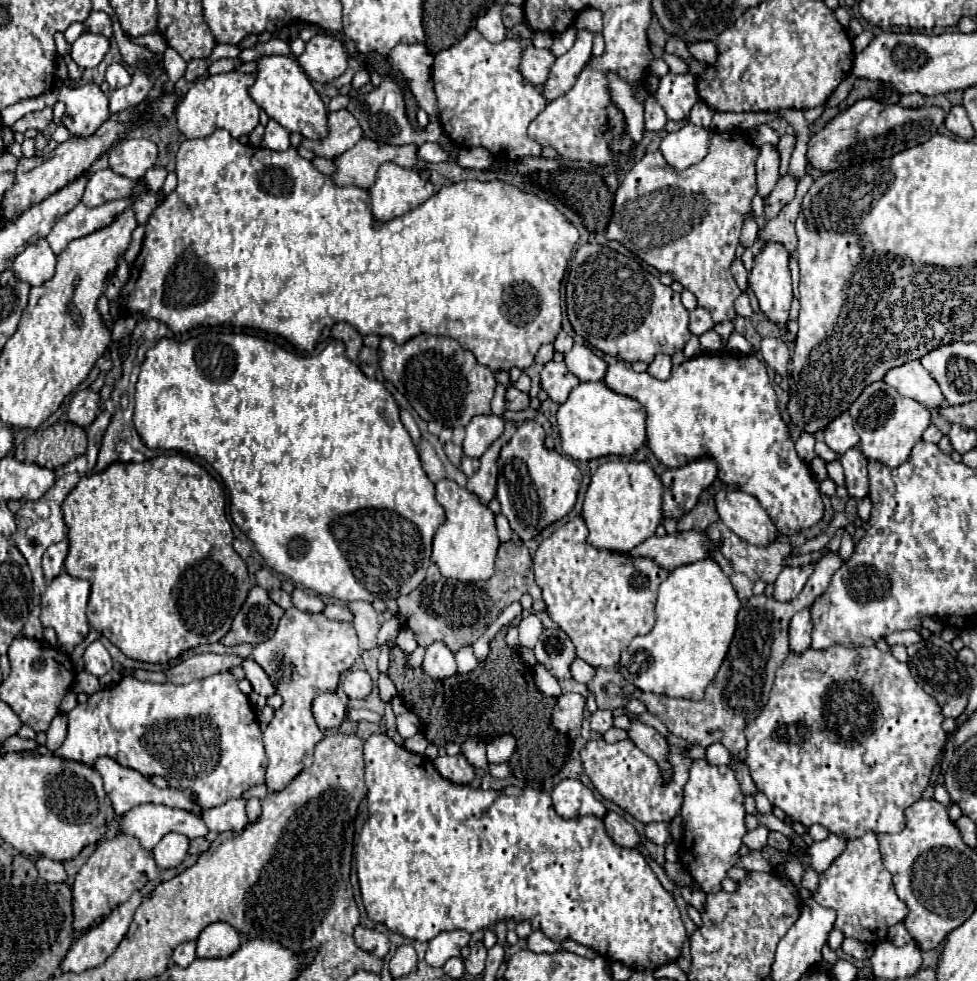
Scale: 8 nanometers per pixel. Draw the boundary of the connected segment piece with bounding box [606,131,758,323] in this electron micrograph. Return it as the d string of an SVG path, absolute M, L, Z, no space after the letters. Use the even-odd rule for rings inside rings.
M740 131L714 133L710 139L708 155L700 163L690 165L684 171L676 171L674 167L670 167L660 151L646 153L624 175L624 181L616 191L616 205L606 229L606 237L620 241L660 273L670 273L674 281L682 283L684 289L696 295L698 305L708 309L716 323L734 321L734 301L742 291L738 289L730 267L734 263L740 229L746 215L752 211L752 197L756 195L756 159L758 147L754 147L750 139Z

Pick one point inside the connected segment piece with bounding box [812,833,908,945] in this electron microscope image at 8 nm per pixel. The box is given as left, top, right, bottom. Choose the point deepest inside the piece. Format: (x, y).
(858, 887)

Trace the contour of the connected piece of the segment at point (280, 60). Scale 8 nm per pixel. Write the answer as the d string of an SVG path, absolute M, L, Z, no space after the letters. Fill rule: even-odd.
M262 57L258 61L256 83L250 87L250 97L268 113L270 119L286 127L290 133L300 133L306 139L322 139L328 133L328 111L312 87L310 79L300 71L298 63L290 57Z

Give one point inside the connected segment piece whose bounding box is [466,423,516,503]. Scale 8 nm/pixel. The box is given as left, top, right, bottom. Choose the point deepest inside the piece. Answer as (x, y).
(483, 482)

